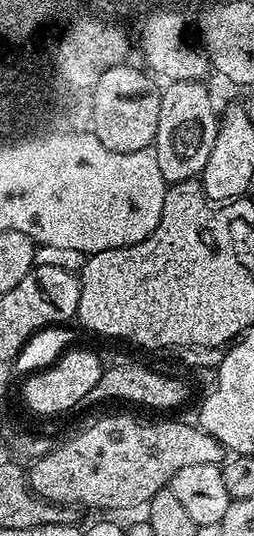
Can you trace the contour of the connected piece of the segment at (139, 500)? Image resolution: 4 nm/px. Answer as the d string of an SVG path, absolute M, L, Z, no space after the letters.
M116 414L113 418L100 418L93 426L85 428L81 434L73 436L69 442L64 442L60 447L49 449L48 453L41 454L35 459L32 467L27 467L26 482L33 494L40 498L45 498L47 502L57 503L65 508L81 508L89 506L92 510L132 510L135 506L143 507L160 490L165 489L171 483L174 472L178 468L190 468L193 464L217 464L225 457L226 451L214 436L210 436L205 430L201 430L199 425L188 422L143 422L140 418L131 418L128 414Z

